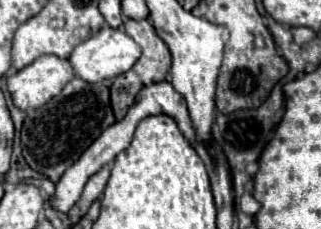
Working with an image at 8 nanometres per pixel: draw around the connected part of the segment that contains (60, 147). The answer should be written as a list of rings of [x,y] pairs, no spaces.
[[[73,77],[63,87],[63,91],[49,103],[39,109],[27,111],[21,129],[21,147],[23,157],[31,169],[47,175],[53,183],[57,183],[63,171],[69,169],[109,125],[115,123],[113,109],[109,103],[109,87],[109,79],[101,83],[85,83],[83,79]]]

